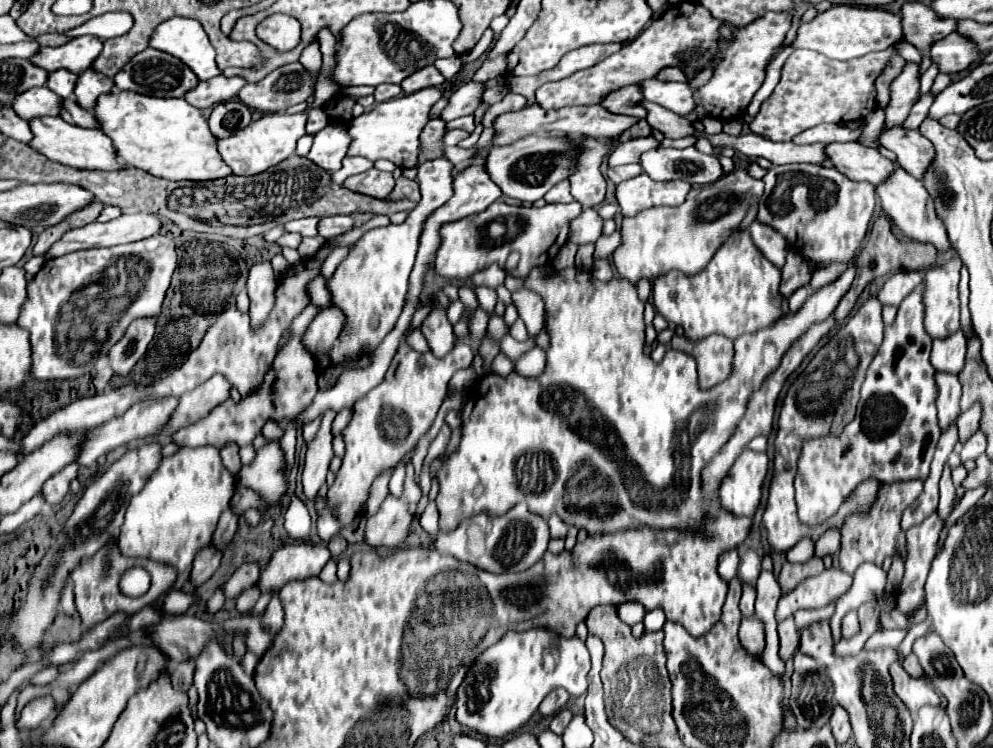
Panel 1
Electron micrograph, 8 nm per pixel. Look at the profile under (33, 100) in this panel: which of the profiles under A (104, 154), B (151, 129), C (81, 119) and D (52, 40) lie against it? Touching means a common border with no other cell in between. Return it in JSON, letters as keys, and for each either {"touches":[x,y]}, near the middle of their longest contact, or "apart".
{"A":{"touches":[43,116]},"B":"apart","C":{"touches":[62,107]},"D":"apart"}

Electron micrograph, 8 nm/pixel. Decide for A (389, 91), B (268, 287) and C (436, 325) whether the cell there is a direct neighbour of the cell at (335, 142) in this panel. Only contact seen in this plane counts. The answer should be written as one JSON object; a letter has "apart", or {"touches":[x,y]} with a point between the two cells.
{"A":"apart","B":"apart","C":"apart"}

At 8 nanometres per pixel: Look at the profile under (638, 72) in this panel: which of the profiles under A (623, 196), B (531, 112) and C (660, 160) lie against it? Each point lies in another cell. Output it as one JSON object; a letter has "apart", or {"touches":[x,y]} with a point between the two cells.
{"A":"apart","B":{"touches":[564,106]},"C":"apart"}

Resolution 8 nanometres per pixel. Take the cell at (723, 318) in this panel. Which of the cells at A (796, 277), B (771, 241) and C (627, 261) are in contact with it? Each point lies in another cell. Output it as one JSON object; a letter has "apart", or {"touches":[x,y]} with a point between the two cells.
{"A":{"touches":[778,287]},"B":{"touches":[760,251]},"C":{"touches":[705,266]}}

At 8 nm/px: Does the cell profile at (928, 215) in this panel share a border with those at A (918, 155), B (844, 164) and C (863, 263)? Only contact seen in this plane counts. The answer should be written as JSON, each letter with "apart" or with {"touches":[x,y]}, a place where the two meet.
{"A":{"touches":[908,172]},"B":{"touches":[888,177]},"C":{"touches":[917,240]}}

